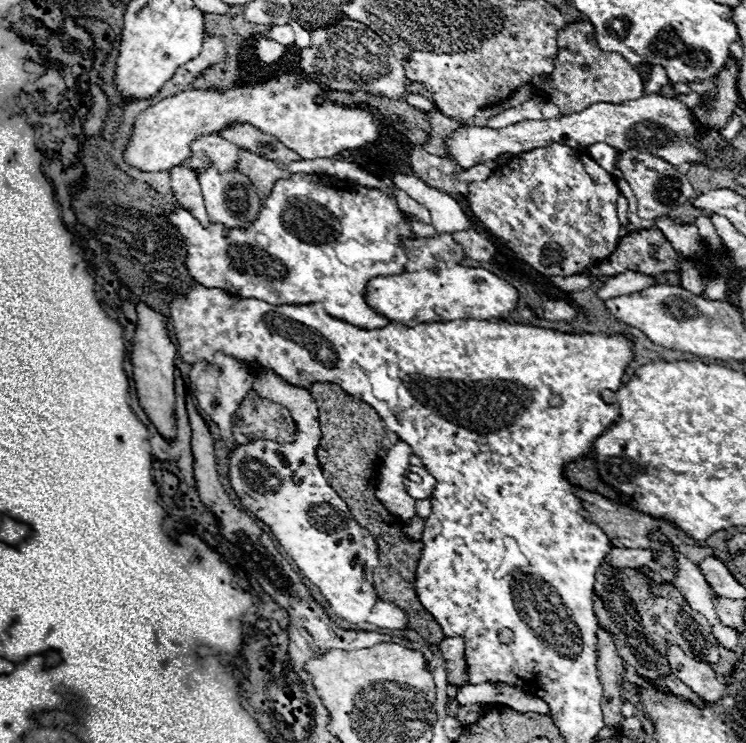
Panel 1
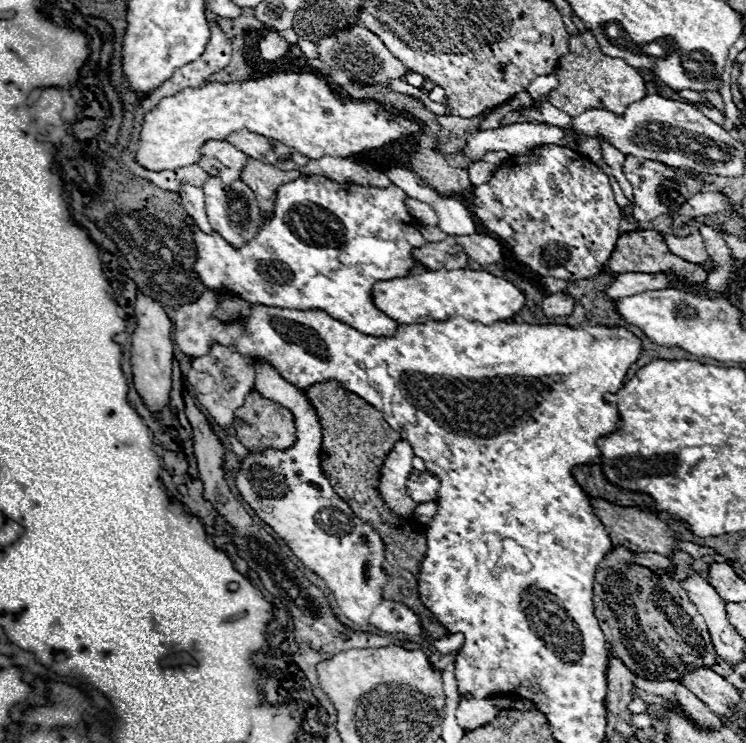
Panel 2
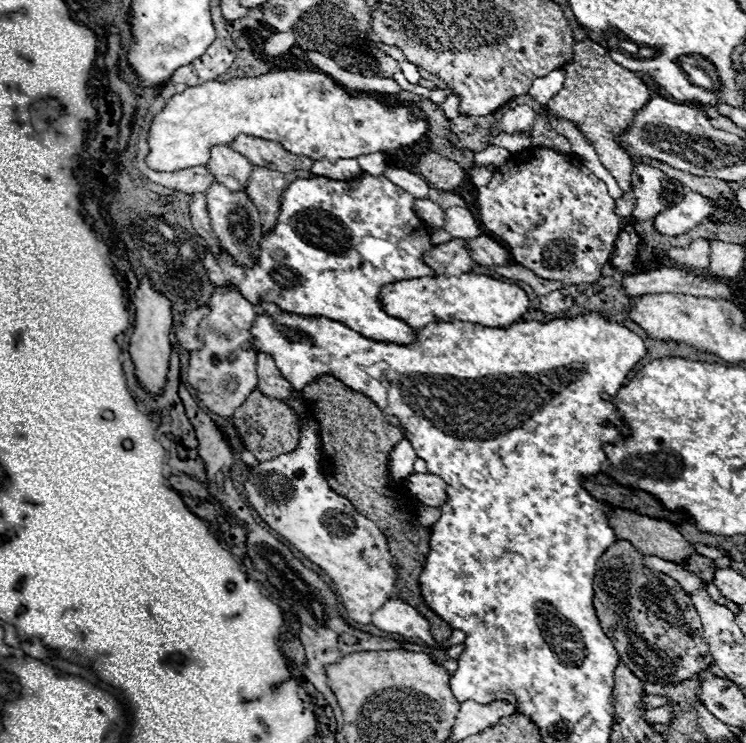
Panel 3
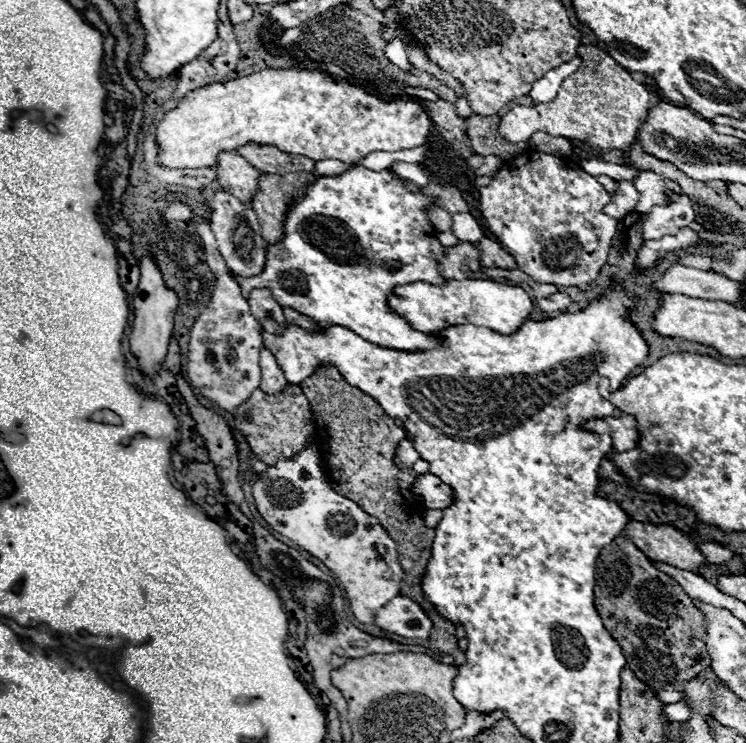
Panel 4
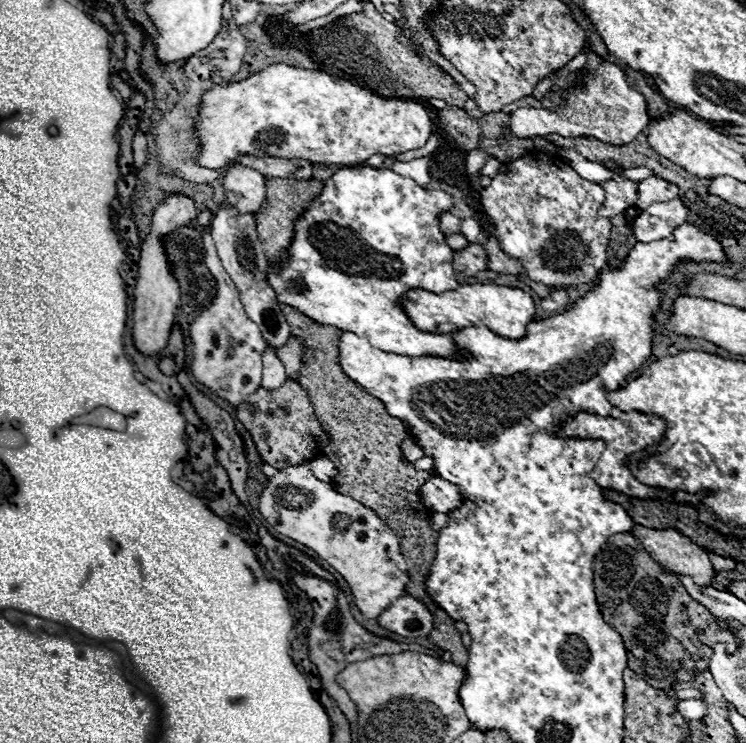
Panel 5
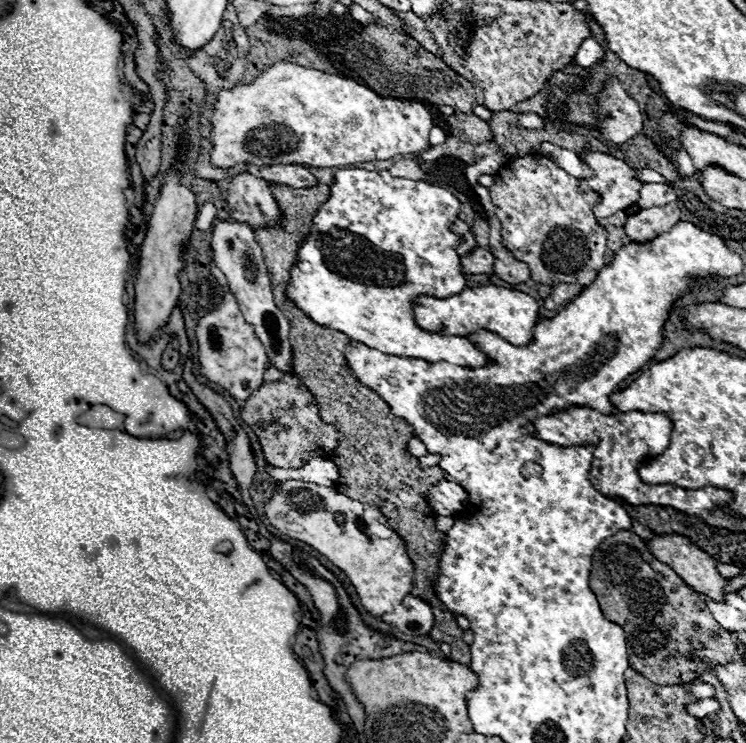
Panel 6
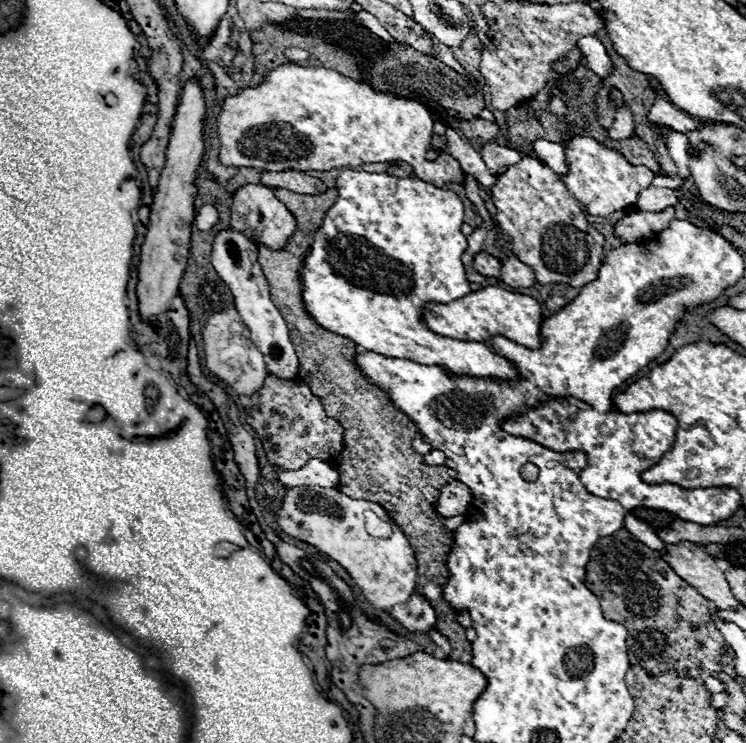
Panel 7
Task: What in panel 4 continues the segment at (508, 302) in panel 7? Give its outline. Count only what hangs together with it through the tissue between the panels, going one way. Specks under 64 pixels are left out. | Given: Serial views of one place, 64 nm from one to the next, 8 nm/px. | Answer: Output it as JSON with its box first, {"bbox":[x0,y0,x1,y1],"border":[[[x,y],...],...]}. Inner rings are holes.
{"bbox":[388,278,532,334],"border":[[[464,278],[464,280],[446,280],[442,286],[414,282],[398,286],[388,296],[390,310],[402,316],[414,330],[422,330],[426,334],[434,334],[440,328],[450,324],[476,324],[492,328],[500,334],[512,334],[518,330],[532,312],[530,296],[518,288],[482,278]]]}

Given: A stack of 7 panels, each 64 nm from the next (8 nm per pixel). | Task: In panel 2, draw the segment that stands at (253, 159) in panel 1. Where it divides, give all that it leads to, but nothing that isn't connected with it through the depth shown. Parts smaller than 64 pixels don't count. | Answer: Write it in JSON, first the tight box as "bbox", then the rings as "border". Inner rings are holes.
{"bbox":[242,158,300,216],"border":[[[246,158],[244,170],[242,170],[242,180],[254,190],[258,206],[262,210],[262,216],[272,212],[276,188],[284,182],[298,178],[298,176],[300,176],[298,170],[282,172],[282,170],[274,168],[272,164],[262,164],[260,160],[250,160],[250,158]]]}

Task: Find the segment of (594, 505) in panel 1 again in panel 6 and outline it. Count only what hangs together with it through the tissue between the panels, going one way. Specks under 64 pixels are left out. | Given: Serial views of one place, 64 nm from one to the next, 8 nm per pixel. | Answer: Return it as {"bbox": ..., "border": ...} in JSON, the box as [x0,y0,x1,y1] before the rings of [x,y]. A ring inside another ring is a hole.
{"bbox":[646,534,724,600],"border":[[[654,534],[646,546],[658,560],[674,568],[674,572],[678,572],[678,576],[682,576],[694,590],[708,594],[712,600],[722,600],[724,578],[718,574],[716,562],[708,552],[700,550],[680,534]]]}

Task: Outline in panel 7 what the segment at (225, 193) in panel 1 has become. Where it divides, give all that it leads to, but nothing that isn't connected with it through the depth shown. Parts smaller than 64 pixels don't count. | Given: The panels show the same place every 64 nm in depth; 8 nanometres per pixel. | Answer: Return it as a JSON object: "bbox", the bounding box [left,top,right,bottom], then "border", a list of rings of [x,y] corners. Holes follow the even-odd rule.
{"bbox":[210,228,298,378],"border":[[[228,228],[220,230],[212,242],[212,256],[210,262],[218,276],[228,284],[232,290],[236,308],[242,316],[242,322],[250,328],[250,338],[252,342],[260,348],[266,360],[266,368],[270,374],[280,376],[280,378],[296,378],[298,374],[298,358],[294,352],[294,346],[288,336],[288,326],[278,308],[274,306],[270,298],[270,284],[262,272],[262,266],[258,262],[258,246],[250,242],[242,232]]]}

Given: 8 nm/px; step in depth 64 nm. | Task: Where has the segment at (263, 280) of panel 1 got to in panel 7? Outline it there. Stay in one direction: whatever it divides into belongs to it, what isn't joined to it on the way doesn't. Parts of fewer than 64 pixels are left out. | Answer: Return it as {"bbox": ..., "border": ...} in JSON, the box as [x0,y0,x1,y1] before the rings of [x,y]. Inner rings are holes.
{"bbox":[302,168,518,378],"border":[[[346,168],[338,172],[336,192],[338,198],[326,212],[322,228],[314,234],[306,264],[302,266],[302,304],[306,304],[314,322],[382,356],[408,358],[426,366],[444,364],[454,374],[514,378],[518,374],[516,368],[486,348],[486,344],[438,336],[420,320],[426,302],[452,302],[470,292],[470,282],[460,260],[468,246],[466,236],[460,232],[464,222],[462,200],[454,192],[418,178],[396,178],[386,172],[370,174]]]}

